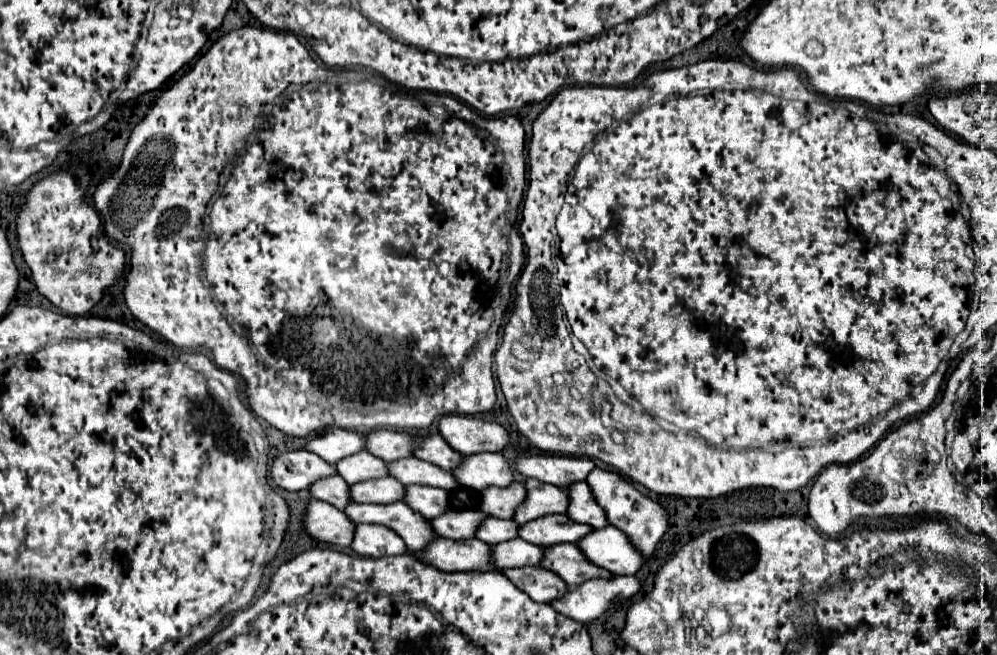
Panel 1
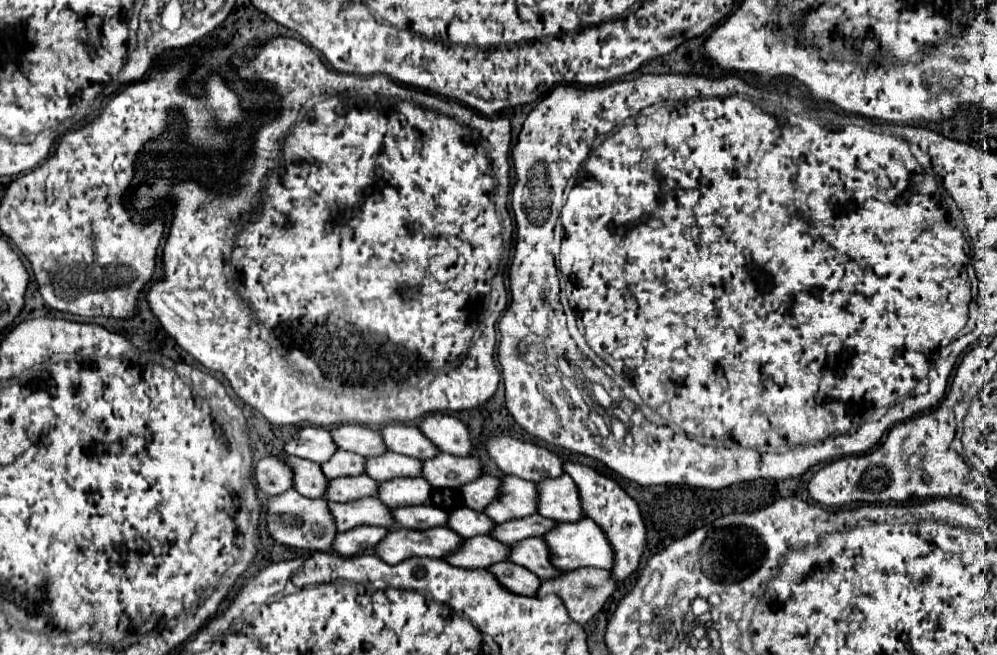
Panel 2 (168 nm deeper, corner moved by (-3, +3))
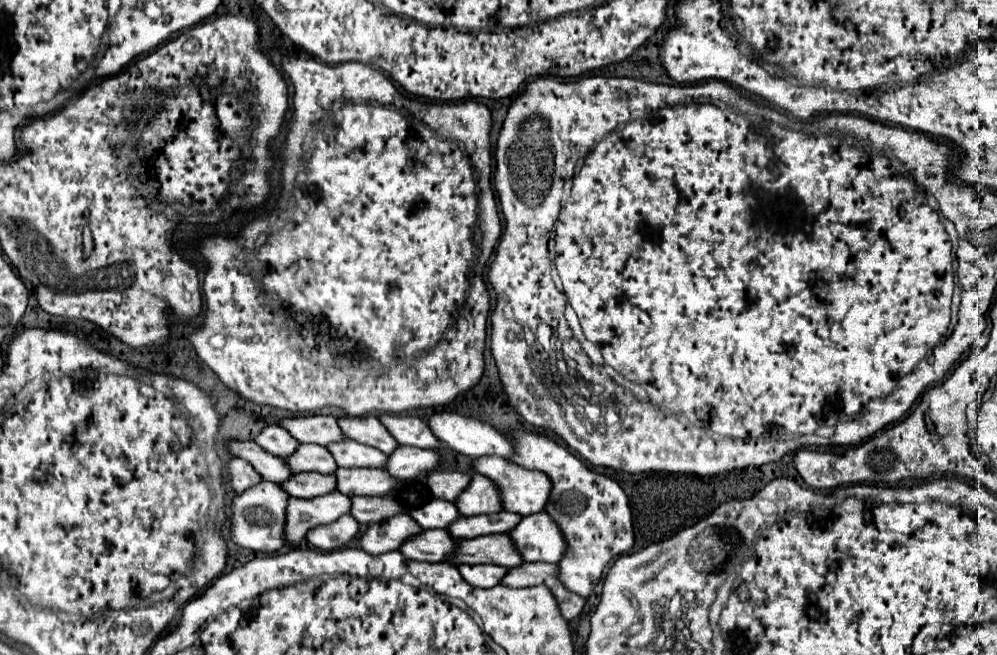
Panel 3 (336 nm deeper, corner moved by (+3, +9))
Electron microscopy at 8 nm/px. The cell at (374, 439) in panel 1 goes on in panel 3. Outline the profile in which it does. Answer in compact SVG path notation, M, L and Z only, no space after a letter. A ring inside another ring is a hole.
M294 415L282 419L278 425L284 427L298 443L328 445L332 441L344 439L340 427L336 425L336 419L328 415Z

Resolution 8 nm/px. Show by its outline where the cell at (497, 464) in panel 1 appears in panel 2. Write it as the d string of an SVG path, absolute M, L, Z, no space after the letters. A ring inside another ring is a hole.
M442 453L438 459L424 461L422 477L428 479L436 489L462 487L476 481L482 475L482 461L478 457L456 457Z

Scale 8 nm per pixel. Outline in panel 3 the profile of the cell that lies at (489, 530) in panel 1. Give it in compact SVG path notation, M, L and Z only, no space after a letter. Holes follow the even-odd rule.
M434 499L418 509L410 511L410 517L422 527L422 529L446 529L460 513L456 511L456 505L450 501Z

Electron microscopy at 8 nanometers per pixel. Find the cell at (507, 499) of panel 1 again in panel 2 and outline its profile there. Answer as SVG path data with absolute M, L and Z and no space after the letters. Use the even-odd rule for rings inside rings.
M482 475L480 479L464 485L462 493L464 493L466 507L483 512L487 505L500 495L500 487L502 487L502 481L492 475Z

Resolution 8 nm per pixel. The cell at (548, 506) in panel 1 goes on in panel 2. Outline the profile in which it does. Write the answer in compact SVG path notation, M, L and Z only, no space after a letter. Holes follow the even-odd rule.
M502 477L502 495L486 507L484 513L496 523L506 523L512 519L522 519L538 511L538 487L532 481L522 481L518 477Z

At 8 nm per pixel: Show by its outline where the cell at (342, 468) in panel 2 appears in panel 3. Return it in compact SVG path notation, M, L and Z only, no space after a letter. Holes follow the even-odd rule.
M300 445L296 453L284 457L284 463L292 473L302 471L318 471L318 473L332 473L336 471L336 463L332 461L332 455L322 445Z

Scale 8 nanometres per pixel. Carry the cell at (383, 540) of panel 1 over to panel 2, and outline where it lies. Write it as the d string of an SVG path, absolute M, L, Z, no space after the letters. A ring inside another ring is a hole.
M354 527L350 531L338 533L334 541L334 551L346 557L360 555L366 549L376 549L376 545L386 537L384 527Z

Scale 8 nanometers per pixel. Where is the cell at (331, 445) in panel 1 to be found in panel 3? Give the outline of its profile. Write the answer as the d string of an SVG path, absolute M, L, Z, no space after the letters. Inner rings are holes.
M278 425L264 427L254 437L254 441L274 457L286 457L288 453L294 453L298 447L298 441L292 441L292 437L288 437L288 431L280 429Z

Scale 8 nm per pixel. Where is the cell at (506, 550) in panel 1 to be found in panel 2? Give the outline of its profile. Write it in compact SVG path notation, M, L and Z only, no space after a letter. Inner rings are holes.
M478 537L478 539L466 539L466 547L458 551L458 555L450 555L448 563L456 567L476 569L476 567L490 567L498 561L508 559L510 545L500 543L494 537Z

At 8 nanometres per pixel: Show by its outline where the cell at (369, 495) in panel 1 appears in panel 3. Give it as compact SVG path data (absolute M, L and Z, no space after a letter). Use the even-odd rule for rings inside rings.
M296 473L288 481L278 483L280 489L284 489L290 497L300 497L300 499L312 499L324 493L334 491L336 477L332 475L320 475L320 473Z

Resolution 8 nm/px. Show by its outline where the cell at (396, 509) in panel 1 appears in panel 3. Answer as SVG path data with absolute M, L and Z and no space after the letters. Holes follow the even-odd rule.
M326 493L312 499L292 499L286 509L286 525L284 525L284 543L300 543L308 529L316 525L326 525L336 521L338 517L348 513L350 497L342 493Z

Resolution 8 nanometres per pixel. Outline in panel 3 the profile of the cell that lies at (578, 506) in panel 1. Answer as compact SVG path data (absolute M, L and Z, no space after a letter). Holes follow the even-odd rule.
M478 457L472 461L470 469L478 475L488 477L500 491L500 499L504 505L504 511L510 513L518 513L518 515L532 515L532 513L540 513L544 511L544 505L548 501L548 493L550 493L550 481L548 477L544 477L544 473L540 471L528 471L528 469L520 469L518 465L512 465L510 461L502 459L502 457Z

